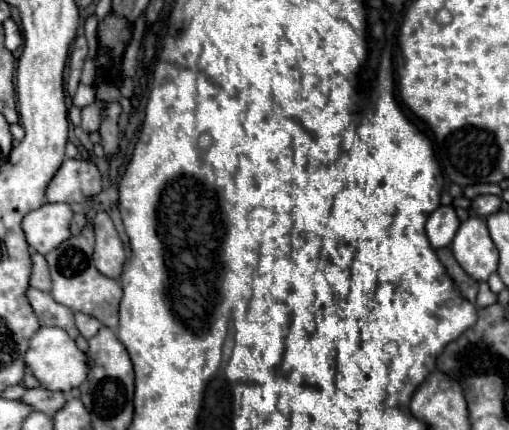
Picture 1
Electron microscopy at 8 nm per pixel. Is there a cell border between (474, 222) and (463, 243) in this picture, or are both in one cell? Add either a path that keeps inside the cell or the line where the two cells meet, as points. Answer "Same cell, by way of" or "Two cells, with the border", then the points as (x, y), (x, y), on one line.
Same cell, by way of (462, 239)

